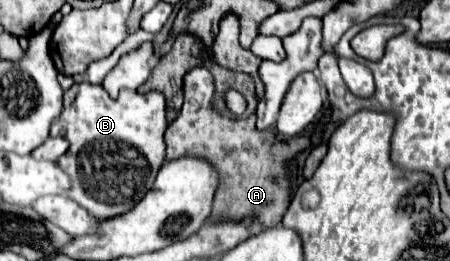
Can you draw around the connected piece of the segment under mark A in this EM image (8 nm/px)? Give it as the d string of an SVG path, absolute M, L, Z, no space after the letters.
M193 68L191 72L185 74L183 78L183 94L185 94L185 102L183 108L179 112L179 116L175 118L175 122L167 128L165 132L165 144L167 144L167 152L165 152L165 160L177 160L183 156L195 156L195 158L203 158L207 160L219 176L219 186L215 190L215 198L213 198L213 212L209 216L209 220L233 220L233 222L251 222L253 226L259 228L273 228L281 222L283 214L289 208L291 202L291 174L289 174L289 162L301 152L311 147L311 140L304 136L304 140L297 136L289 140L278 140L276 137L276 129L271 128L265 131L257 130L256 115L251 115L245 122L233 122L229 118L223 118L219 112L211 110L209 102L213 96L213 76L207 68Z

